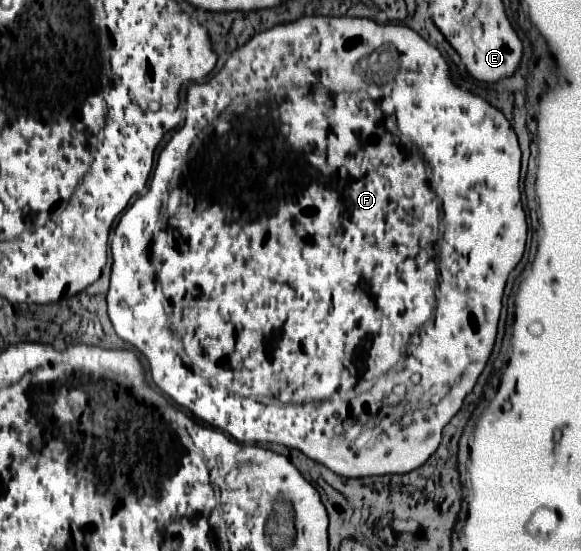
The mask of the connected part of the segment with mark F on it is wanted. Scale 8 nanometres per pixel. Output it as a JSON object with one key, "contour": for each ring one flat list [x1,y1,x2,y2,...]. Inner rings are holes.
{"contour":[[302,17,300,21,274,25,264,33,256,33,256,37,236,49,236,53,230,53,220,73,206,83,192,83,186,89,184,125,176,129,160,151,148,191,124,211,114,229,114,263,106,297,108,317,116,335,146,357,152,381,158,389,194,417,228,433,236,441,278,443,298,449,340,477,404,475,424,465,438,449,444,425,460,411,466,395,484,371,496,341,506,279,524,255,526,233,528,223,520,195,520,147,516,133,508,119,488,101,454,87,448,77,448,65,436,47,406,25,380,25,366,17],[382,47,396,49,398,53,388,55,390,85,376,85,380,91,384,89,384,93,390,93,390,139,386,115,380,107,384,97,366,97,364,89,370,83,358,73,358,63],[442,221,446,233,438,245],[410,347,416,347,418,355,408,353,402,369,416,381,416,389,422,389,420,401,416,401,412,409,400,409,400,417,388,417,388,421,384,421,384,417,372,413,372,405,368,405,364,397,356,397,354,401,342,399,352,393,360,379,368,377,368,371,370,381,390,373,404,349],[334,437,338,437,340,443,332,447,330,441]]}

